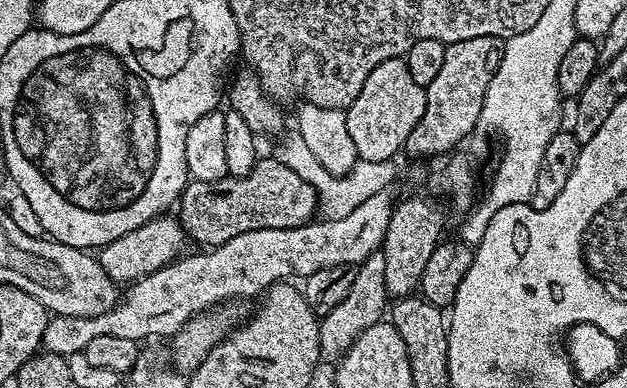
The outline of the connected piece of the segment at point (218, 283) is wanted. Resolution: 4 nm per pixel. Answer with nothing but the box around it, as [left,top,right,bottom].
[44,191,395,353]

